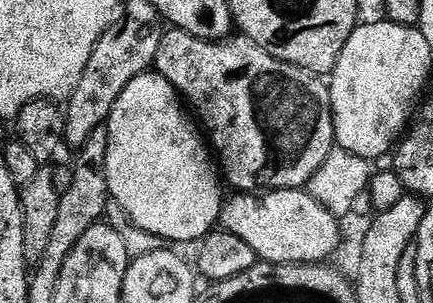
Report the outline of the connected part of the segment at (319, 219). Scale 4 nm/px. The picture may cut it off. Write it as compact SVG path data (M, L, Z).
M273 189L271 191L255 193L237 192L223 202L219 224L223 232L238 235L242 243L250 243L254 247L257 258L268 261L272 265L289 265L290 263L324 263L329 260L328 256L340 245L341 222L328 208L318 203L311 193L304 189Z

